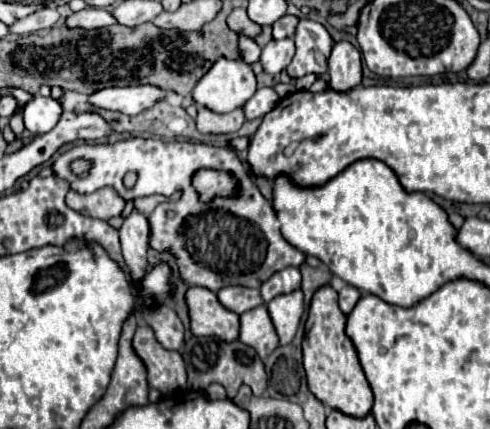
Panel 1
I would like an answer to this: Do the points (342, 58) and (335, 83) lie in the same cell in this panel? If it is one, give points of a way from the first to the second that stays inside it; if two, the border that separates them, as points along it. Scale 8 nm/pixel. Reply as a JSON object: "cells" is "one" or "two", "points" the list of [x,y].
{"cells":"one","points":[[334,64]]}

